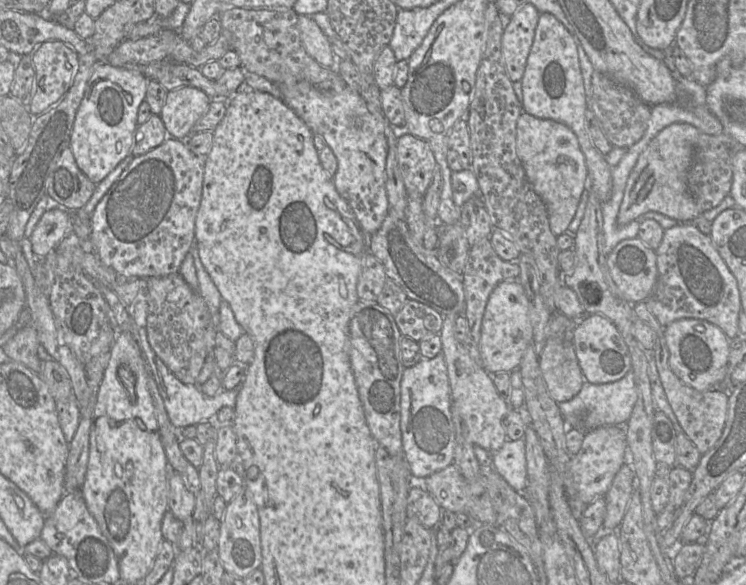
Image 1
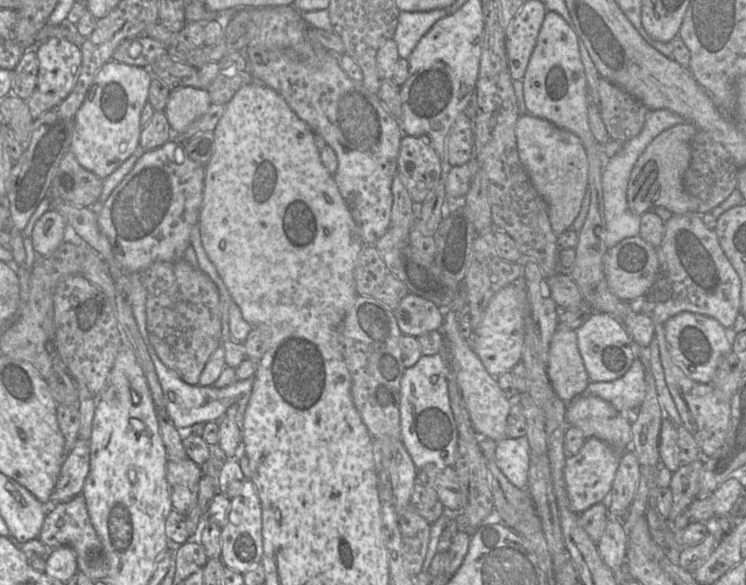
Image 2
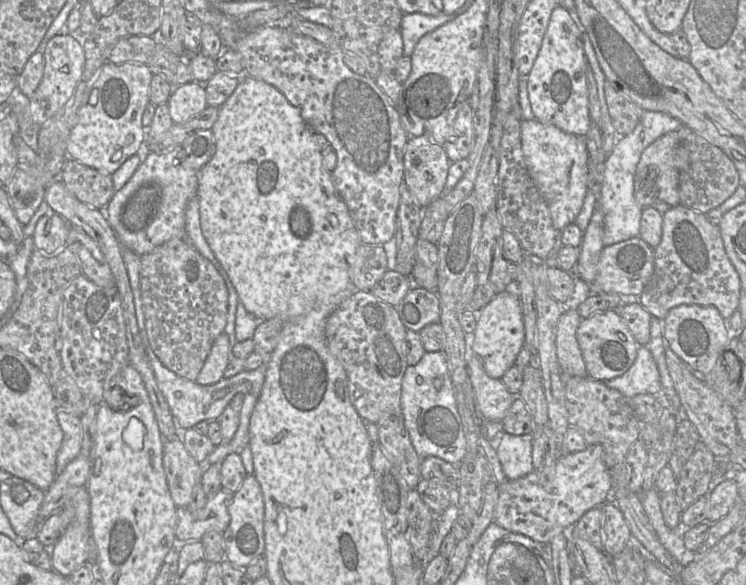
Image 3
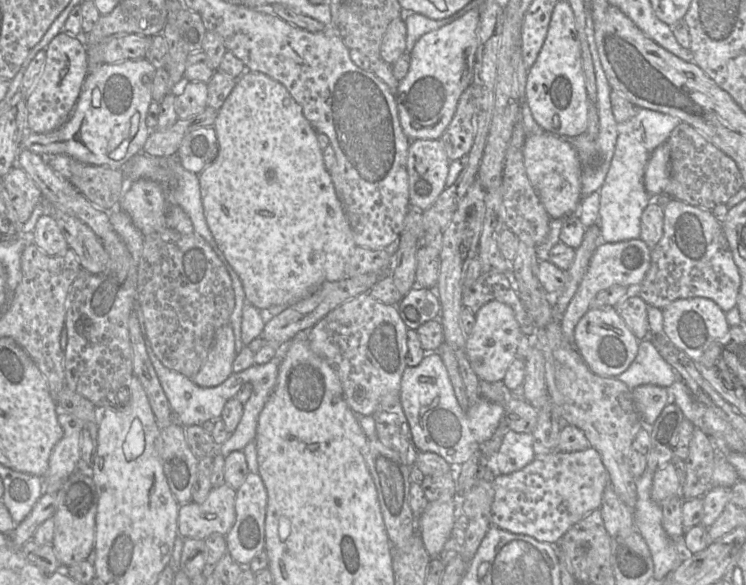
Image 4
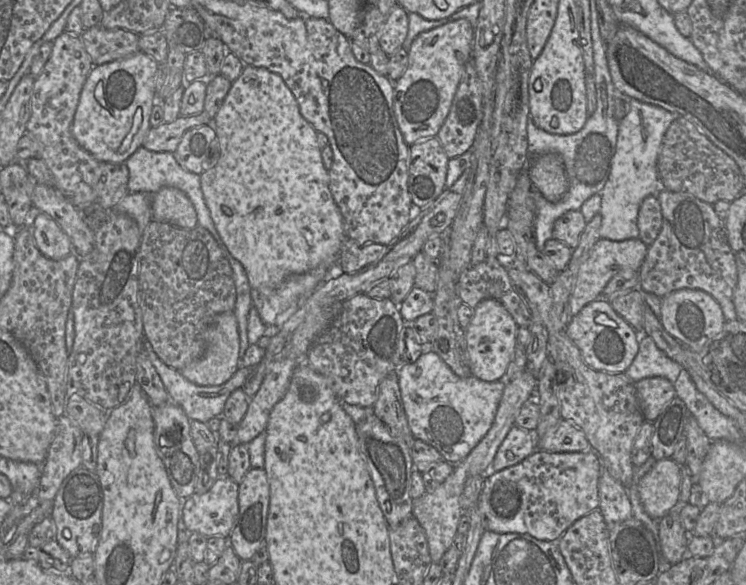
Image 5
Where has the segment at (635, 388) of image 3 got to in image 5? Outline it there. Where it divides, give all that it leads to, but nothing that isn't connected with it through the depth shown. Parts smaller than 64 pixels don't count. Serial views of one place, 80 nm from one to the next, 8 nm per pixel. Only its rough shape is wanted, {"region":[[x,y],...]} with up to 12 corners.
{"region":[[642,335],[625,374],[635,383],[664,377],[674,383],[681,365]]}

